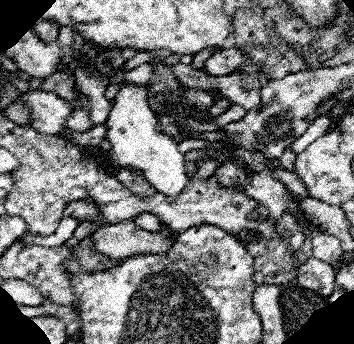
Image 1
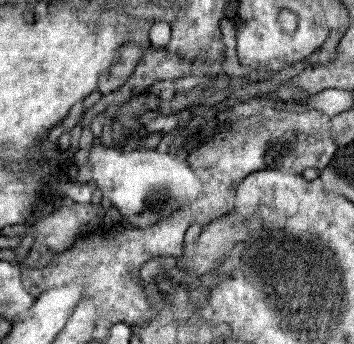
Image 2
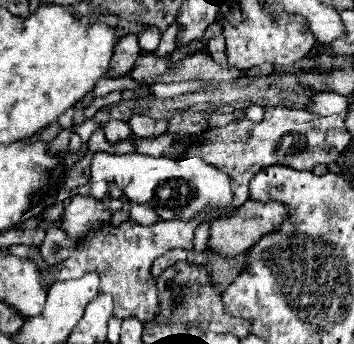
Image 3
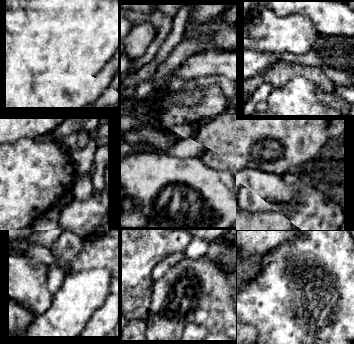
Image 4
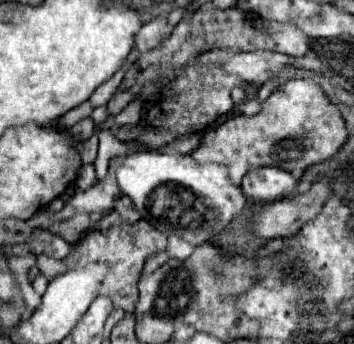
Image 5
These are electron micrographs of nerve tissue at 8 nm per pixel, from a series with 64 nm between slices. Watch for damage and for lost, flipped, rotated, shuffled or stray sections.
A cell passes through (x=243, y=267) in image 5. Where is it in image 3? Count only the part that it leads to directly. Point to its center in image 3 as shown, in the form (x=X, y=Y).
(x=188, y=298)

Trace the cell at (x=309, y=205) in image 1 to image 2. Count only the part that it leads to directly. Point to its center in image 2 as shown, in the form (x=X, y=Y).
(x=344, y=73)

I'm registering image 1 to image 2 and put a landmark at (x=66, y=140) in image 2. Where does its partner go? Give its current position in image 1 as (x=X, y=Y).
(x=133, y=65)

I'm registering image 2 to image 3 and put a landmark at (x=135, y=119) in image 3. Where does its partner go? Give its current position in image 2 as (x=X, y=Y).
(x=145, y=114)

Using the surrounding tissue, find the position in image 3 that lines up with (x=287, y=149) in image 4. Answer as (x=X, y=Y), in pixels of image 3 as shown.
(x=315, y=145)

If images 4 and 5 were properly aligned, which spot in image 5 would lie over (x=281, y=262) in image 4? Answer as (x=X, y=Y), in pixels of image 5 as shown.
(x=273, y=256)

